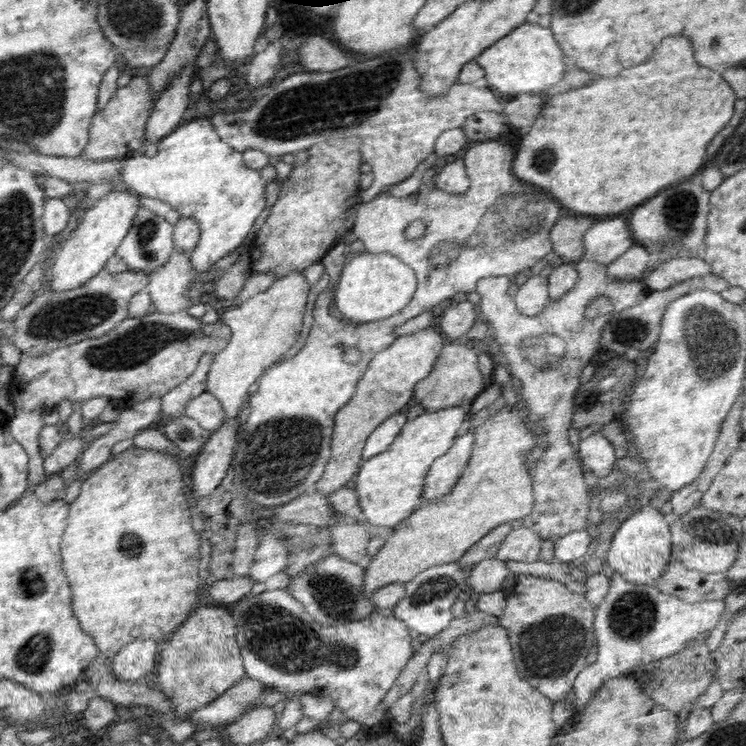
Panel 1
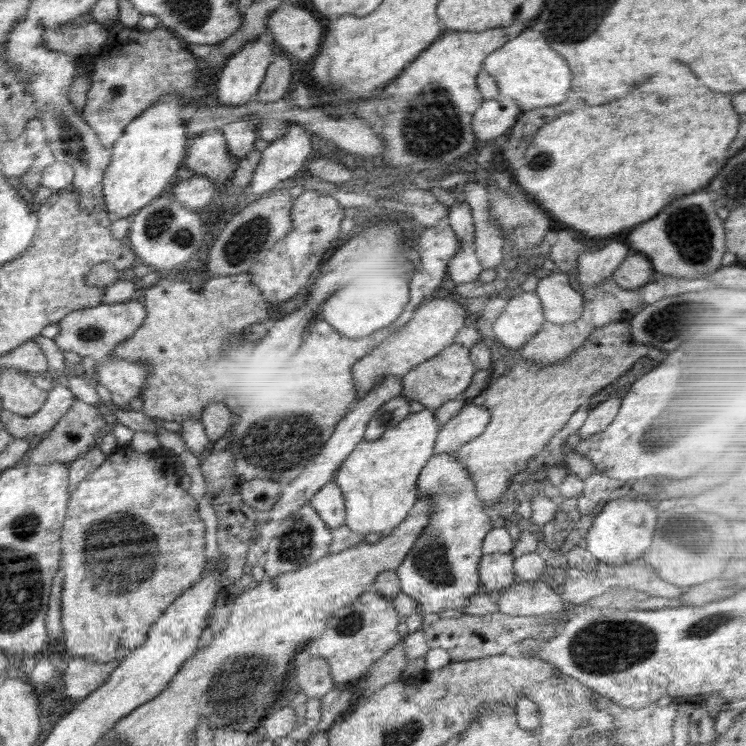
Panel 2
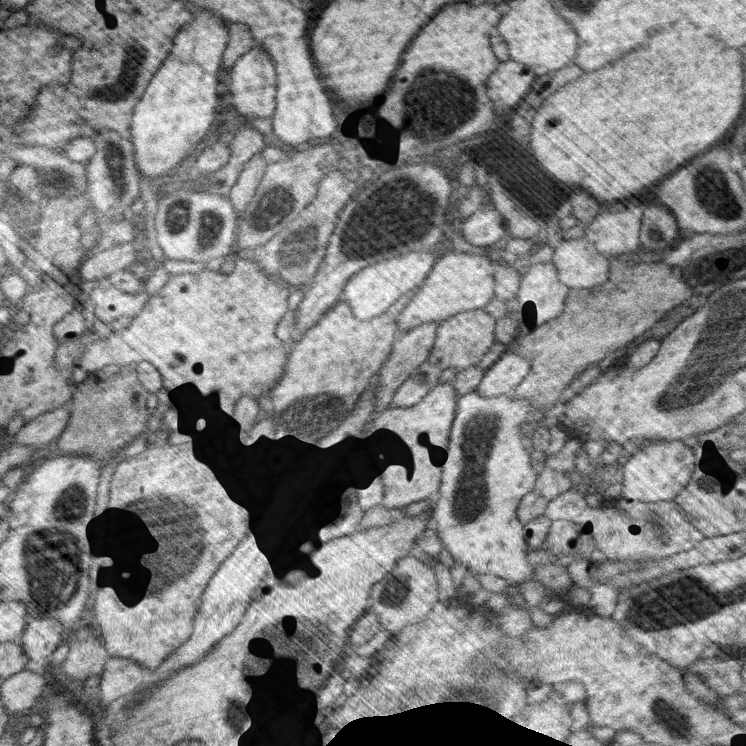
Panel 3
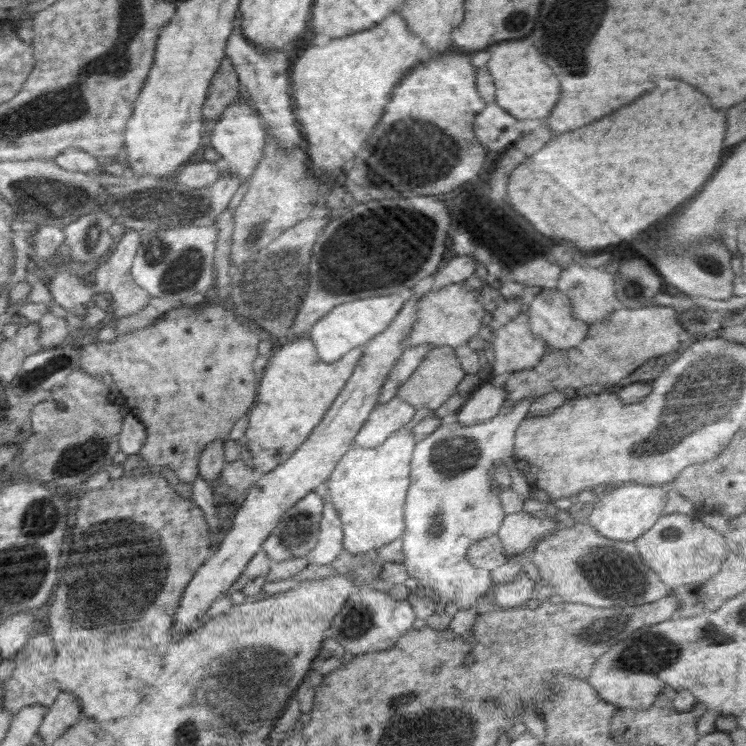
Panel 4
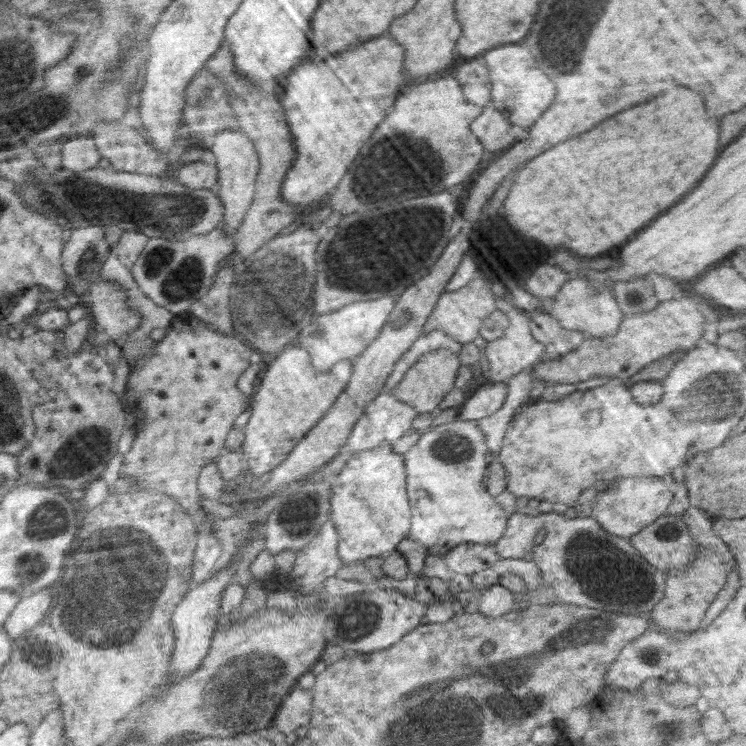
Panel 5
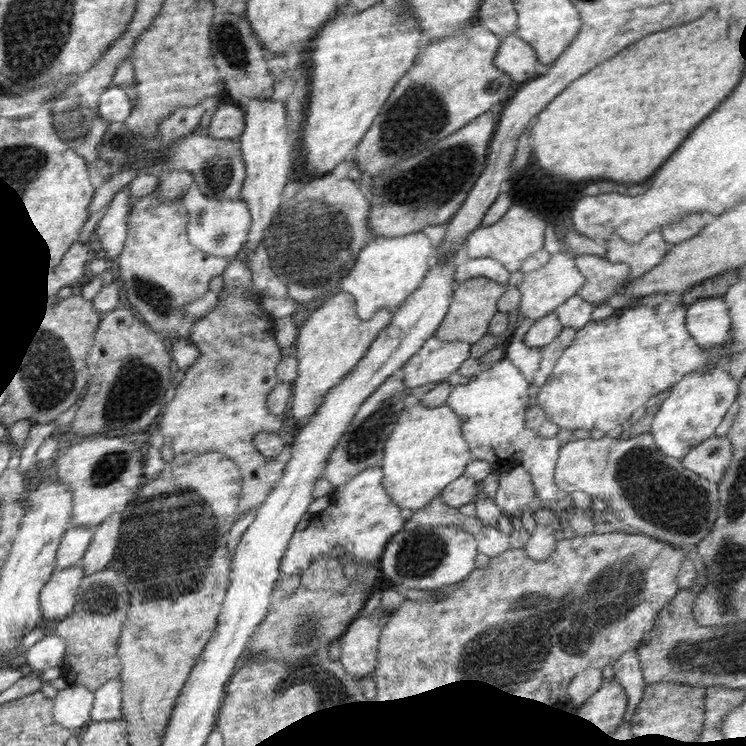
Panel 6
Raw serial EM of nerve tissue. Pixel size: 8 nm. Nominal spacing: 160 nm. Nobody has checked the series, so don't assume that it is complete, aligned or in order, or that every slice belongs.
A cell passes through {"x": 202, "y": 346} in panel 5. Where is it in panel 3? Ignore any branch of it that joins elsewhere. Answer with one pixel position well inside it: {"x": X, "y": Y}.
{"x": 212, "y": 334}

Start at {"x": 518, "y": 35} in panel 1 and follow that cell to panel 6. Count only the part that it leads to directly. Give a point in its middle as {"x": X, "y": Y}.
{"x": 546, "y": 20}

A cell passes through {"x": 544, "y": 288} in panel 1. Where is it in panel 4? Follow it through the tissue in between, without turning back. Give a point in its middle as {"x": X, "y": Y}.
{"x": 517, "y": 350}

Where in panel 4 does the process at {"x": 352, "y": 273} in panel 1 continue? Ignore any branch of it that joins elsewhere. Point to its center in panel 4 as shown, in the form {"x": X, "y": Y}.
{"x": 351, "y": 325}

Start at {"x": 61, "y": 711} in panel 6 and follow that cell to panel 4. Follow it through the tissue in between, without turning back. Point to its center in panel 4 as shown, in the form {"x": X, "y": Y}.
{"x": 21, "y": 740}

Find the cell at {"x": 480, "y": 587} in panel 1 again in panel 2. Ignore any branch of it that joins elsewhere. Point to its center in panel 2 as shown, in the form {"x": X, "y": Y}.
{"x": 496, "y": 572}

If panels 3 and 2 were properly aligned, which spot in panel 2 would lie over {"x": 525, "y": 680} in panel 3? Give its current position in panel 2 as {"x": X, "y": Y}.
{"x": 478, "y": 720}

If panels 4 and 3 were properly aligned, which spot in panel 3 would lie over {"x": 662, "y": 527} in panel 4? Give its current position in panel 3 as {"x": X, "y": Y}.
{"x": 698, "y": 477}

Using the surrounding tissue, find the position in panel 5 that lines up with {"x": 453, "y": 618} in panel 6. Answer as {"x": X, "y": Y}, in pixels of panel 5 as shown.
{"x": 391, "y": 685}

